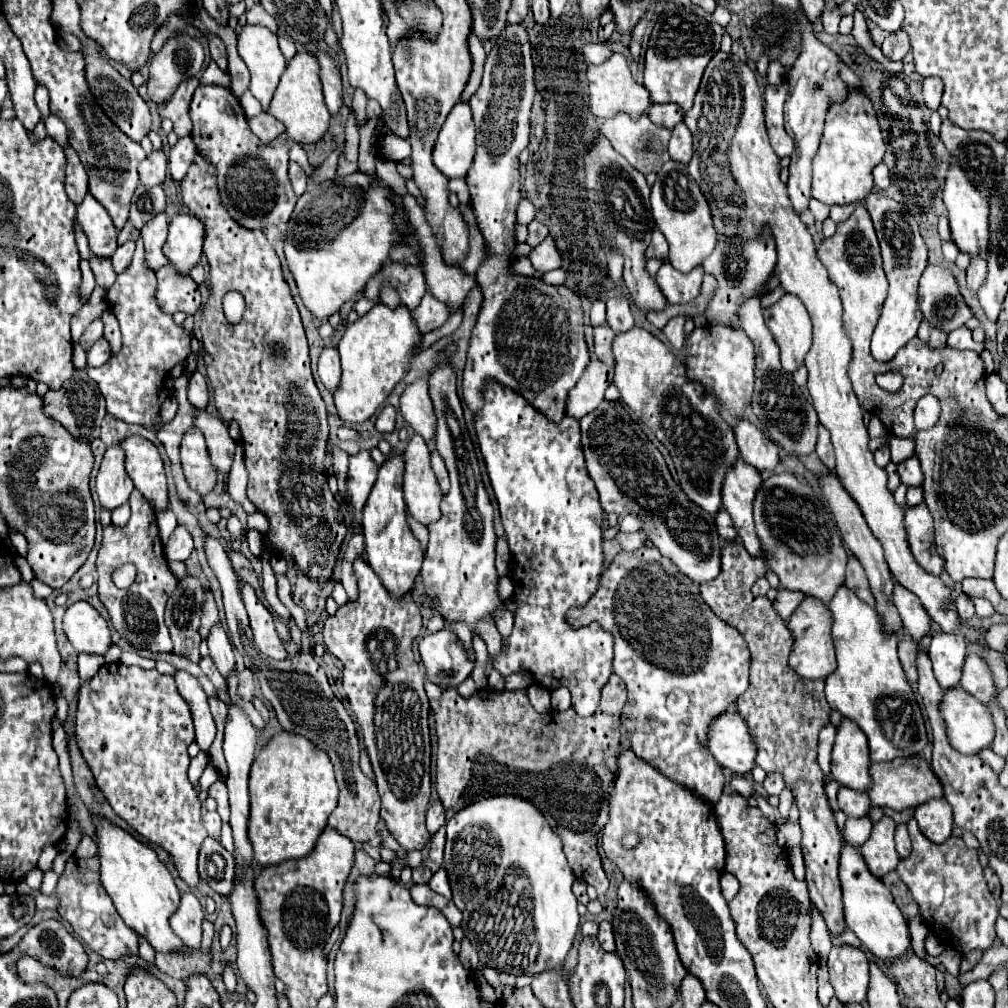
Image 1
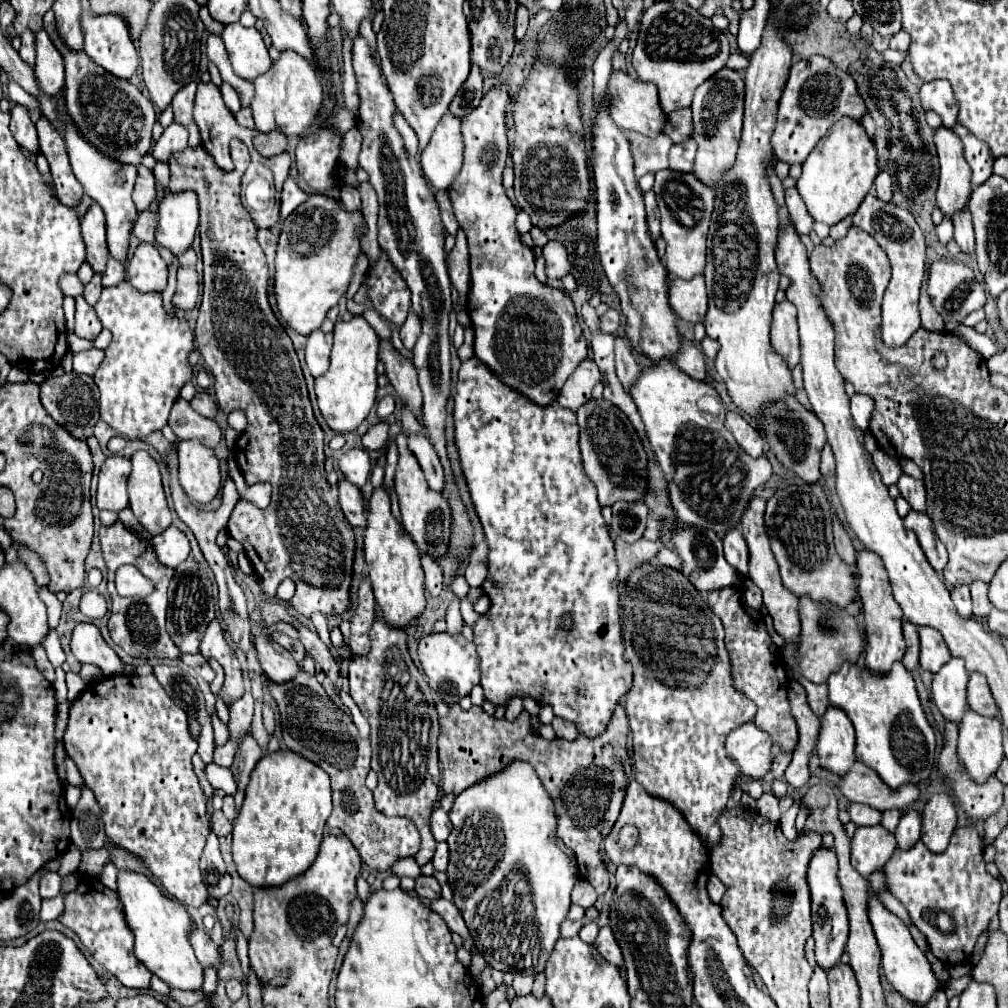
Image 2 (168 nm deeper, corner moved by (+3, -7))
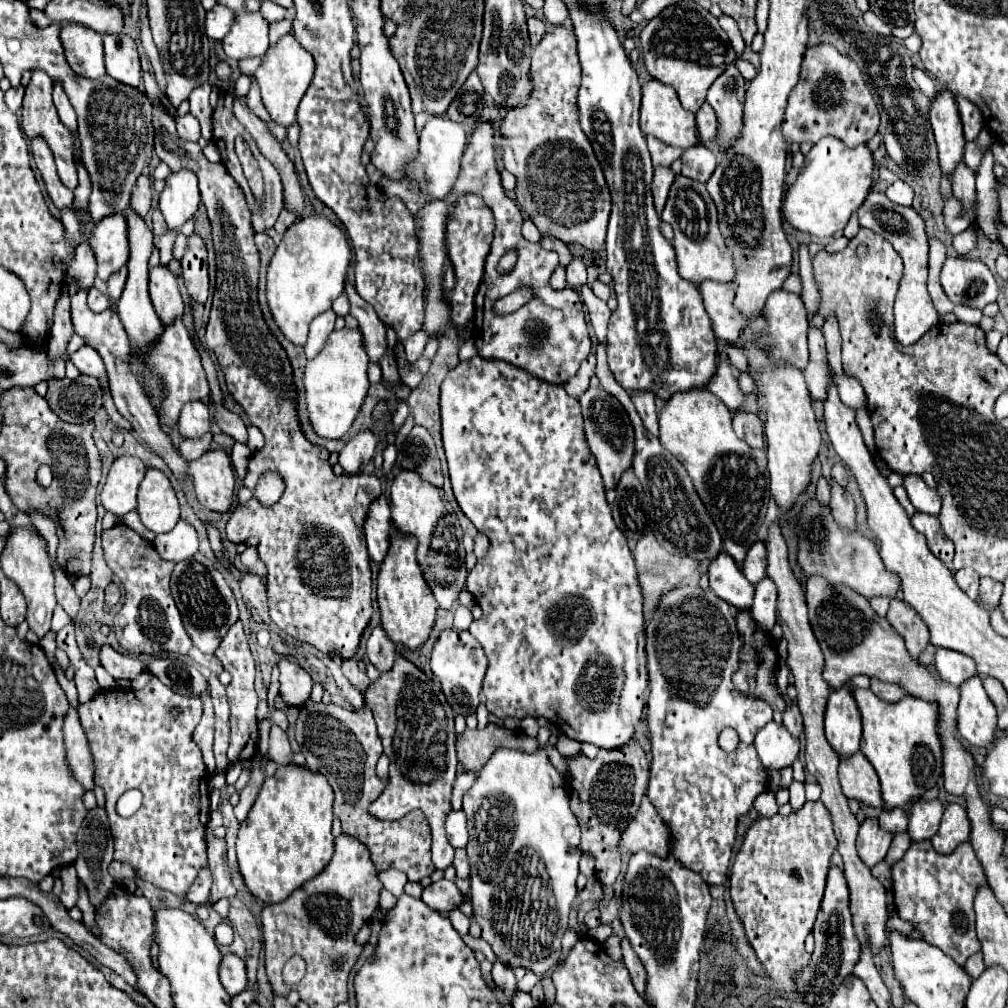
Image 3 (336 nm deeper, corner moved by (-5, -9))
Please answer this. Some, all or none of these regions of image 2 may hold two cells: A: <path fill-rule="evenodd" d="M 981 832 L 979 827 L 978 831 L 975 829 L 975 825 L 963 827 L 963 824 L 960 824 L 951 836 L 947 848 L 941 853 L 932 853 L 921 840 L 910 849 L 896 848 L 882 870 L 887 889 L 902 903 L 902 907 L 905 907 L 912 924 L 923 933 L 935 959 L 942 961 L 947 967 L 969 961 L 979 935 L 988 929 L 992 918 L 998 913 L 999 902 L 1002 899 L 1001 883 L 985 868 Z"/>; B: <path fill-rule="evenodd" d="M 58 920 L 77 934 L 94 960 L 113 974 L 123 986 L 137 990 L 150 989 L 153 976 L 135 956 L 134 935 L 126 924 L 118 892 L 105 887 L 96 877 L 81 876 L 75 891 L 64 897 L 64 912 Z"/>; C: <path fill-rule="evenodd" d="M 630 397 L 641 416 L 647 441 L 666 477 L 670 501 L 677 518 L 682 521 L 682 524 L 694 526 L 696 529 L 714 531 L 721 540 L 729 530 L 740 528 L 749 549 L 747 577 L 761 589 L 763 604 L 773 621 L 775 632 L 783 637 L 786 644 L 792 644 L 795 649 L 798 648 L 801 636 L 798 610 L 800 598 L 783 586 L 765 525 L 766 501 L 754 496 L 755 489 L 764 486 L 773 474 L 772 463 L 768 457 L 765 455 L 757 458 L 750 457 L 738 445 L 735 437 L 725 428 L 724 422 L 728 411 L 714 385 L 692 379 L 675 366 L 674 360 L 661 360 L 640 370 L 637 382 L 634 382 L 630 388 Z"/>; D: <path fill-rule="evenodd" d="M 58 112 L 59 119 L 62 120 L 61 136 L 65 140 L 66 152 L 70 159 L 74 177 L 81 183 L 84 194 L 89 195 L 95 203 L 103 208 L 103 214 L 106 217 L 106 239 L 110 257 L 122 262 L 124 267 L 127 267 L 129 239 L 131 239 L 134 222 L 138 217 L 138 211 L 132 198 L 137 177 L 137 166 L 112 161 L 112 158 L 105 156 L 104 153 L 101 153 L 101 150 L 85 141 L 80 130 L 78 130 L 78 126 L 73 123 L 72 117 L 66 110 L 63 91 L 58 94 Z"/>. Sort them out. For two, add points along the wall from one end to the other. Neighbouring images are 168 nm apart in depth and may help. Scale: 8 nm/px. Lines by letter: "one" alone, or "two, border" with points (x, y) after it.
A: one
B: one
C: two, border (754, 496), (742, 512), (739, 523), (740, 527)
D: one

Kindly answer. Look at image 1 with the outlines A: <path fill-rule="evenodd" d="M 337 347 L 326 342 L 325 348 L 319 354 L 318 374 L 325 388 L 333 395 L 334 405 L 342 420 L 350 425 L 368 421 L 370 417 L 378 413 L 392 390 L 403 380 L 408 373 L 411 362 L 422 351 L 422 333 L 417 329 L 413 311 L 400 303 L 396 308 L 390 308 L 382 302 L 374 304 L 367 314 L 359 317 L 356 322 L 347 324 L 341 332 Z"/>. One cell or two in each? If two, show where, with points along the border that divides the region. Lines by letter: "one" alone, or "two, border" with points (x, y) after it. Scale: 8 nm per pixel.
A: two, border (337, 347), (341, 375), (340, 383), (333, 395)

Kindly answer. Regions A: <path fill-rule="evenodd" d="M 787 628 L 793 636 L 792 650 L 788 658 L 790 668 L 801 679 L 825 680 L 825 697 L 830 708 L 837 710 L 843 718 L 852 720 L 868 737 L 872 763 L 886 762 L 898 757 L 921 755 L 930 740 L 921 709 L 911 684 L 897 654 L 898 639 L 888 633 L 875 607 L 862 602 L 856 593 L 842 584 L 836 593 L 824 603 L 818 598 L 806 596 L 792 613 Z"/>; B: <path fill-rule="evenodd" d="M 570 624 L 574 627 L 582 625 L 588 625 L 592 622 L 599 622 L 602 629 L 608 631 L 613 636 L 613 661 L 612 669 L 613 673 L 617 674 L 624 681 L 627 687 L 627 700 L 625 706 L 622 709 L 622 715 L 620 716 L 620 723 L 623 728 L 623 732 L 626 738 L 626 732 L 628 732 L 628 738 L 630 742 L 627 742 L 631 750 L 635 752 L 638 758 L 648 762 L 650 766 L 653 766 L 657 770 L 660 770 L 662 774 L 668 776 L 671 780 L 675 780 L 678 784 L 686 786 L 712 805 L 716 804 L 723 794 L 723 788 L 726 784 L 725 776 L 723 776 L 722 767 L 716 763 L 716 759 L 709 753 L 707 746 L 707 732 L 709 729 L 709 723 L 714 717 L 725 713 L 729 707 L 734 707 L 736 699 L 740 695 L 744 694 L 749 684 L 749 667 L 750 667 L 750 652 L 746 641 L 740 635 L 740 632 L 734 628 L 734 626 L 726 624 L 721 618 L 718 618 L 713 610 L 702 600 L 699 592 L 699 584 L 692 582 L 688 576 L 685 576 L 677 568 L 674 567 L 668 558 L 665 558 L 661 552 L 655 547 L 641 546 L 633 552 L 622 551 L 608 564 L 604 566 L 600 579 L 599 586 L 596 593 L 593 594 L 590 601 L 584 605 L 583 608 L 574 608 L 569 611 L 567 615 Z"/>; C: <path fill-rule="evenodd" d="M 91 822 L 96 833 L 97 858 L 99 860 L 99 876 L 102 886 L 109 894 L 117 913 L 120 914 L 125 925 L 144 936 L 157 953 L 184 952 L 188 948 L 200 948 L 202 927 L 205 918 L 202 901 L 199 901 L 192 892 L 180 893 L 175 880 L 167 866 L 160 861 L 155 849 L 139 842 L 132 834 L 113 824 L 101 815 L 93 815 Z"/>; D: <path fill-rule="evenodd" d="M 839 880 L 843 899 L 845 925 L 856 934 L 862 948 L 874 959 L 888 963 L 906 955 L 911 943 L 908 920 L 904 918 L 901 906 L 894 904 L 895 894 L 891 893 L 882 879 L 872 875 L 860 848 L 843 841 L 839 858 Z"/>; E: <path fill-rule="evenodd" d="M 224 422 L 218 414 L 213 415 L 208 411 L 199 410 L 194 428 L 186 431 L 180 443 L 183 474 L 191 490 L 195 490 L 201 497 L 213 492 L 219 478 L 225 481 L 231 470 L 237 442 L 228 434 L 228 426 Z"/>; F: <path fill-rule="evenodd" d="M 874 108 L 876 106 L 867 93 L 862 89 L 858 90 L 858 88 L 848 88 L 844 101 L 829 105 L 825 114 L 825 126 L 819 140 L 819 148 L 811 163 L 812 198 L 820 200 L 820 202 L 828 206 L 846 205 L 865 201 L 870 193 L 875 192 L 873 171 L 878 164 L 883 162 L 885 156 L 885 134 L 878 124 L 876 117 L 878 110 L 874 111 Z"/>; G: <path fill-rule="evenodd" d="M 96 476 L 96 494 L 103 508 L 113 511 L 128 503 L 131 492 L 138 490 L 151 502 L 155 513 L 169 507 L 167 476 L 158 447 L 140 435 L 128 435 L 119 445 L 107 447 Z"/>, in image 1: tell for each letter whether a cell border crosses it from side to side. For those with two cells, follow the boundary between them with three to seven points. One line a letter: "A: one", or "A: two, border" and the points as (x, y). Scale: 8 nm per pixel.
A: two, border (827, 603), (826, 606), (832, 620), (830, 634), (836, 667), (825, 679)
B: one
C: two, border (181, 894), (178, 904), (168, 918), (168, 922), (173, 933), (188, 947)
D: one
E: two, border (194, 428), (197, 428), (204, 436), (209, 460), (218, 478)
F: one
G: two, border (119, 444), (124, 453), (125, 472), (135, 488)

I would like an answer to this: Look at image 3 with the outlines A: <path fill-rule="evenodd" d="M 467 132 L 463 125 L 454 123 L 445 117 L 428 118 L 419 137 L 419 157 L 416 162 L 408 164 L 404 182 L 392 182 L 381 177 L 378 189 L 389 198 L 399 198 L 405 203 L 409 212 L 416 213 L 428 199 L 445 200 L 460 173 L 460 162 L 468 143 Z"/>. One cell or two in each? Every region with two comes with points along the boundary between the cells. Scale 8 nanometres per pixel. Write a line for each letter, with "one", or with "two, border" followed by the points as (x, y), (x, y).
A: one

